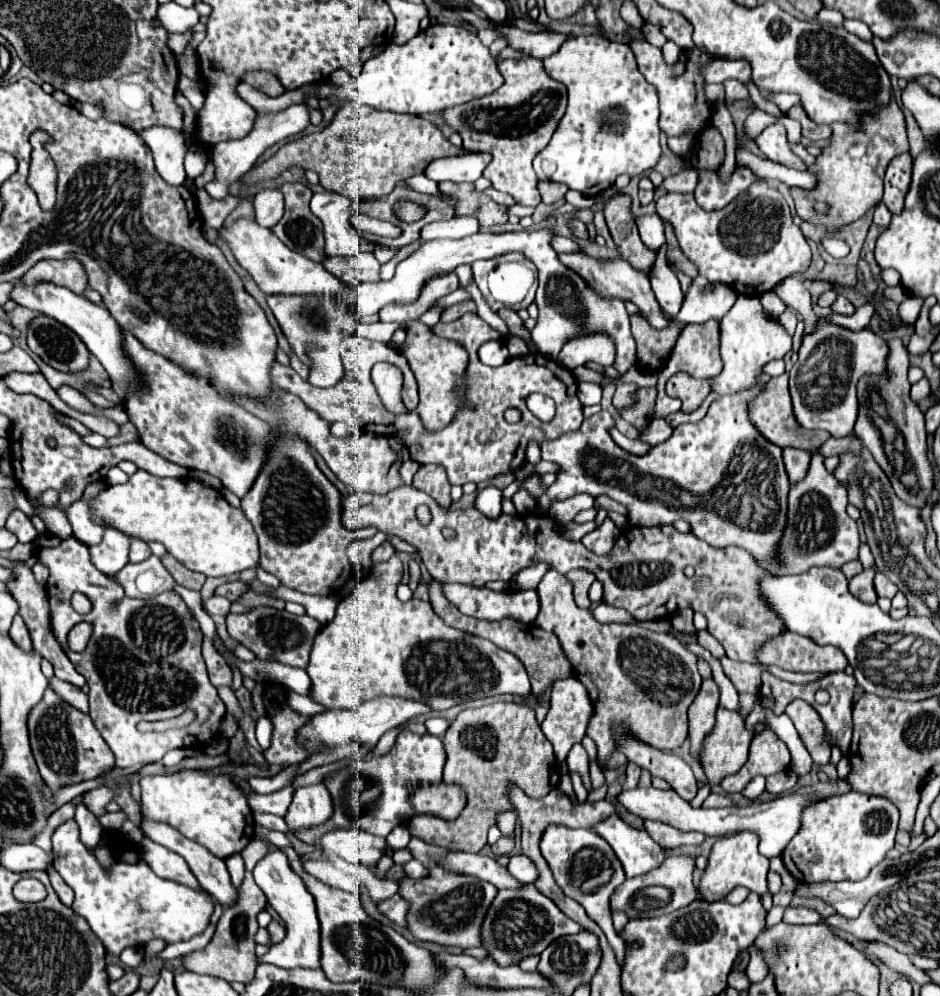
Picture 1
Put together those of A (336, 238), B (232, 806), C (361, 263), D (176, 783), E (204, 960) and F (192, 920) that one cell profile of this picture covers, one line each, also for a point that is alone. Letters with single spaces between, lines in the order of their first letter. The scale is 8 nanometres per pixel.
A
B D
C
E
F

